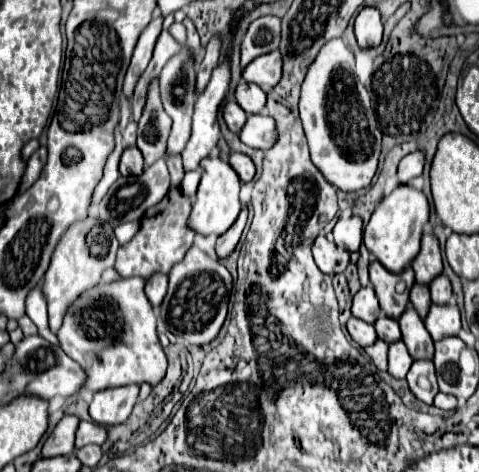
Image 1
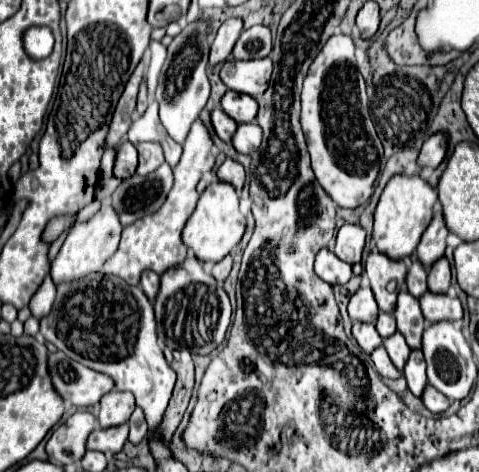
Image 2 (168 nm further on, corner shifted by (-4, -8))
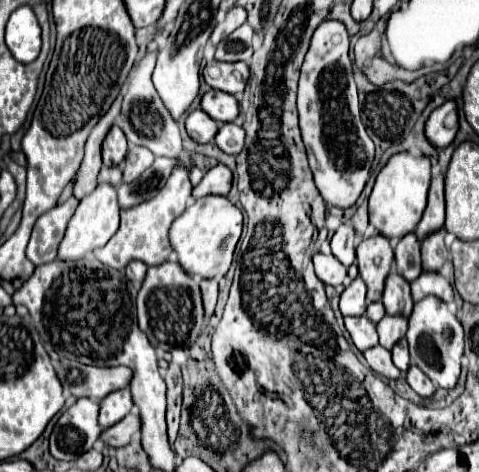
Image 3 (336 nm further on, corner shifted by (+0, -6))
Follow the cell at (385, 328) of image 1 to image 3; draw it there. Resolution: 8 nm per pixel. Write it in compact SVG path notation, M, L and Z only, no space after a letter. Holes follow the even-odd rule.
M372 302L372 304L368 304L368 310L366 310L366 316L376 324L378 320L382 320L384 318L384 304L382 302Z

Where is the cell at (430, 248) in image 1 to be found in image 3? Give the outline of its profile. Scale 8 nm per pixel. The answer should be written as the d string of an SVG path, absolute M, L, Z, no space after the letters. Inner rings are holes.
M438 174L432 178L432 186L428 192L428 206L414 232L418 234L418 240L422 240L426 238L426 234L442 226L444 226L444 174Z

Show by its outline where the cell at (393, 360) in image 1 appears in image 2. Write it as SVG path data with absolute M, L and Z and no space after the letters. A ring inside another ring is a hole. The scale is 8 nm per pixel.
M396 332L394 336L390 336L390 338L384 340L384 346L386 346L386 350L388 350L390 360L394 362L394 366L402 372L404 366L406 366L406 358L410 356L410 348L408 348L404 336L400 332Z

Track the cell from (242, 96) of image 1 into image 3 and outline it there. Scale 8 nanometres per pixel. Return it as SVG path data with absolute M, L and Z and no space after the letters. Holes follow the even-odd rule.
M208 90L206 94L202 94L200 98L200 108L216 122L234 122L236 116L238 116L238 102L234 96L230 94L222 94L220 90Z

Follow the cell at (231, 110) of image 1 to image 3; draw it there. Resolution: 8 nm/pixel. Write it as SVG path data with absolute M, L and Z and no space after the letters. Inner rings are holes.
M198 108L198 110L192 110L188 114L188 118L186 118L186 132L188 132L188 136L194 142L204 144L204 142L214 140L214 134L218 132L218 124L206 112L202 112Z

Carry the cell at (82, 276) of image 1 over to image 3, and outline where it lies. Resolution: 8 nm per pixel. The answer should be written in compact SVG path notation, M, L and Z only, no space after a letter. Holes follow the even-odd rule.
M102 182L90 194L86 194L80 200L80 204L78 204L72 220L68 222L66 236L64 236L64 240L60 244L60 250L58 250L58 258L62 258L62 260L84 258L94 248L104 246L114 236L116 230L118 230L118 198L116 198L116 186Z

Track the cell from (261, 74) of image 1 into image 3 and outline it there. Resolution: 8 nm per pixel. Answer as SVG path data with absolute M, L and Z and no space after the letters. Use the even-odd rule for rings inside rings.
M210 60L204 70L202 70L204 82L214 88L214 90L222 90L228 94L238 94L244 90L246 86L246 78L248 78L248 66L244 62L214 62Z

